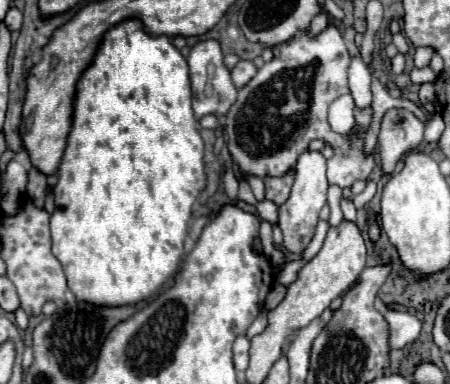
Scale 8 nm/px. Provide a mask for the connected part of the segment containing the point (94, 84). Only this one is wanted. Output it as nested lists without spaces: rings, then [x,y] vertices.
[[[122,20],[120,24],[112,26],[108,32],[104,32],[96,56],[92,64],[82,72],[78,84],[76,84],[76,100],[74,100],[74,114],[72,114],[72,132],[66,140],[66,150],[58,168],[58,184],[54,188],[54,204],[56,210],[50,216],[50,232],[52,232],[52,252],[60,260],[64,274],[68,278],[68,288],[74,292],[78,300],[92,302],[96,306],[124,306],[124,304],[138,304],[140,300],[146,300],[152,292],[156,292],[178,268],[182,252],[184,252],[184,240],[188,234],[188,220],[192,216],[192,204],[206,186],[204,176],[204,142],[198,134],[198,124],[192,114],[190,106],[190,80],[188,80],[188,64],[184,56],[178,52],[178,48],[172,44],[168,36],[150,36],[142,22]]]

